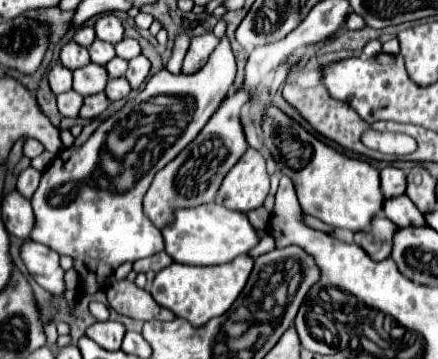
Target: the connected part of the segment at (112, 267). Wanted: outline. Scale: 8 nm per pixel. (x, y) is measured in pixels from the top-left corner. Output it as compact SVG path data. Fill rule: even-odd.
M224 35L218 47L212 51L208 63L192 75L172 75L168 71L158 71L146 83L146 87L130 99L120 111L108 117L80 147L66 147L60 151L48 169L42 173L40 185L32 195L34 209L34 229L30 239L48 245L58 255L68 255L74 259L74 269L80 279L80 295L94 295L104 289L104 285L114 277L122 263L134 263L144 257L152 257L164 249L162 233L142 211L142 197L146 195L154 175L168 165L188 143L196 139L204 123L218 111L222 101L230 95L236 77L236 61L228 37ZM170 97L172 103L162 99ZM114 133L114 151L108 147L108 135Z

